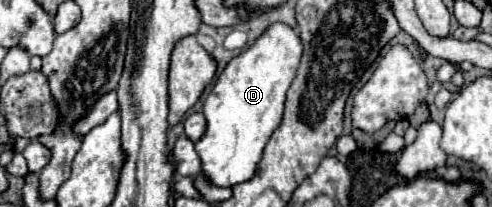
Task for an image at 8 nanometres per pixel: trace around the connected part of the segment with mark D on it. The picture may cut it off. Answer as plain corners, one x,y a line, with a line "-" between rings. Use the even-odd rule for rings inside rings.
272,24
248,50
228,62
204,100
206,132
196,142
202,174
212,186
236,186
248,182
262,160
272,132
282,122
286,92
302,58
302,42
286,24

